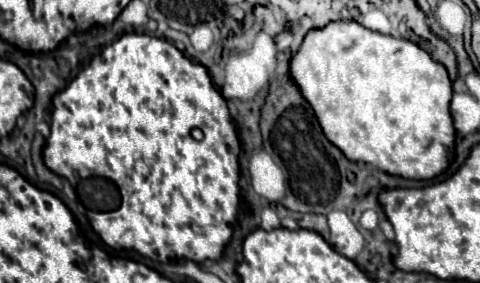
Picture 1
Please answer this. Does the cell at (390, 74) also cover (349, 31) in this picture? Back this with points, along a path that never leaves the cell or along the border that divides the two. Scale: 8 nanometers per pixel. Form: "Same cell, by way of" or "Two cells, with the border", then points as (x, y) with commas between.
Same cell, by way of (363, 46)

